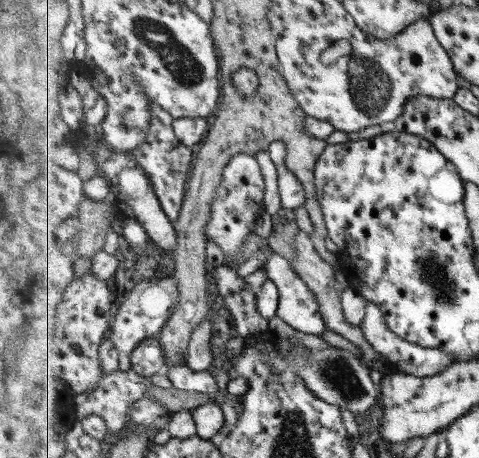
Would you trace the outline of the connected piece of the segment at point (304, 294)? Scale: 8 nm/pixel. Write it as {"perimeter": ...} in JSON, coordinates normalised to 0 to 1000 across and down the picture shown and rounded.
{"perimeter":[[[570,550],[564,566],[555,572],[553,587],[559,607],[570,611],[585,638],[580,688],[599,707],[637,729],[670,734],[670,725],[678,725],[678,716],[685,716],[685,712],[668,683],[668,664],[662,659],[662,644],[622,600],[622,594],[605,576],[605,568],[582,552]]]}

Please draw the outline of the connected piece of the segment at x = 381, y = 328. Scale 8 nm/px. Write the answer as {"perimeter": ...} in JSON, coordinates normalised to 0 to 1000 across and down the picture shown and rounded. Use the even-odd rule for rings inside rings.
{"perimeter":[[[766,655],[764,683],[752,714],[768,749],[787,764],[795,779],[804,782],[804,793],[812,797],[818,812],[858,817],[877,825],[902,823],[933,808],[948,795],[946,779],[933,777],[925,764],[866,751],[862,745],[820,725],[820,718],[804,699],[797,672],[785,659]]]}

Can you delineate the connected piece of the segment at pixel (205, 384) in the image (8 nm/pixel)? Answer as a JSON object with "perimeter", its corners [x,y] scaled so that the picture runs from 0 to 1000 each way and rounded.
{"perimeter":[[[374,795],[370,799],[347,799],[340,812],[361,847],[411,852],[411,856],[449,865],[461,860],[451,832],[430,810],[403,810],[395,801]]]}

